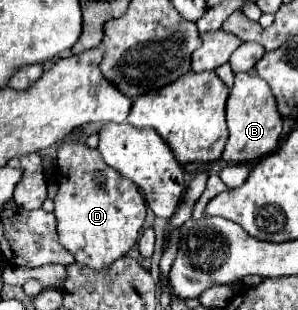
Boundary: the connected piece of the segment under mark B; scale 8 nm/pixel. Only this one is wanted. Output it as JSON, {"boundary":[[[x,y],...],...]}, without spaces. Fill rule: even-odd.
{"boundary":[[[237,72],[235,74],[235,84],[229,92],[227,100],[227,126],[229,126],[229,140],[223,152],[223,160],[231,164],[241,164],[241,162],[253,162],[269,152],[275,150],[281,134],[281,114],[275,104],[275,96],[255,72]]]}

